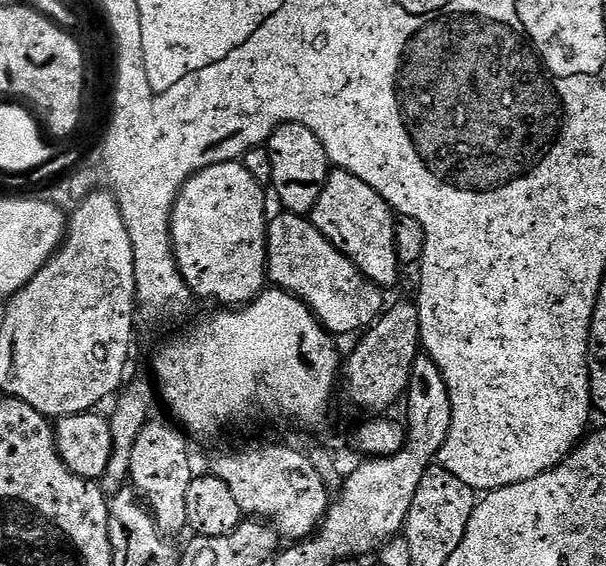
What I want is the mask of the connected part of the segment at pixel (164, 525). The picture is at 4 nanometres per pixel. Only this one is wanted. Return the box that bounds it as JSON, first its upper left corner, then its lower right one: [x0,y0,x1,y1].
[128,418,194,534]

